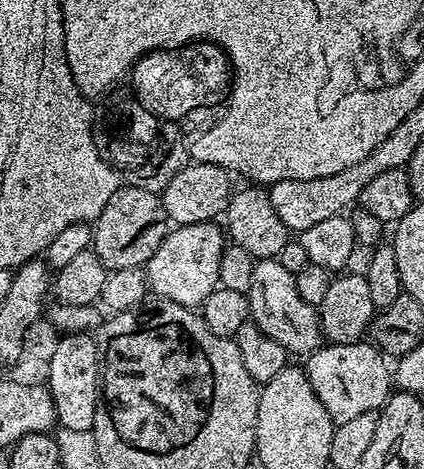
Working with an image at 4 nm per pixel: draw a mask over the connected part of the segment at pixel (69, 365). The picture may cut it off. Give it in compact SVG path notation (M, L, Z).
M91 333L64 334L59 339L54 356L50 359L46 385L54 400L59 429L83 432L91 430L102 401L100 347Z

